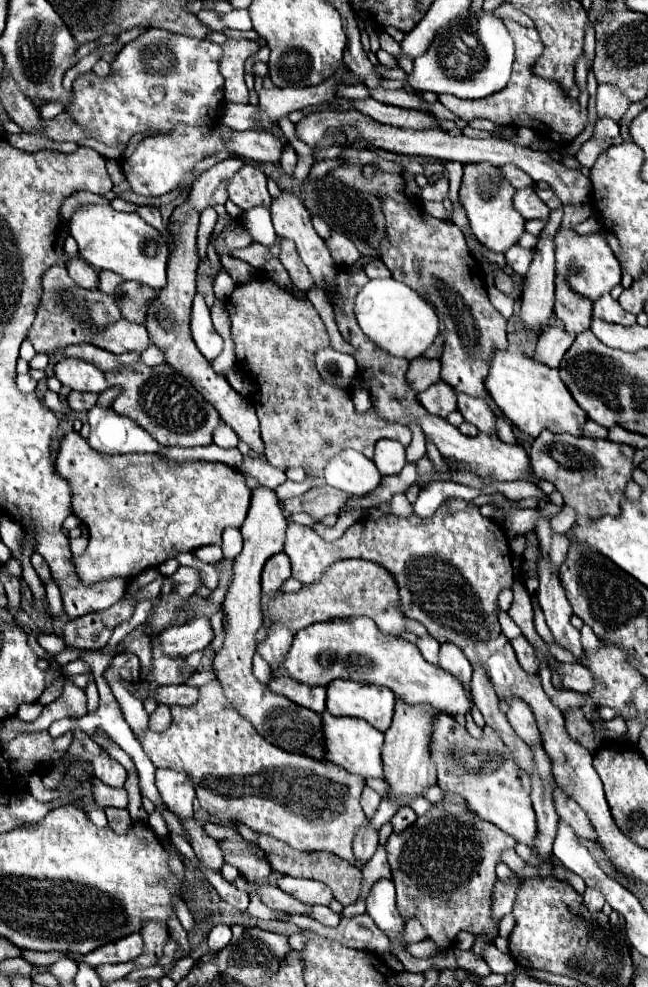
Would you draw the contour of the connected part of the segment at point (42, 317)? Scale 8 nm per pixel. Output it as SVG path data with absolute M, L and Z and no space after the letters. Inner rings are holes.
M53 265L43 275L43 297L37 309L37 317L27 333L37 353L53 355L69 345L85 343L87 335L99 331L103 325L113 323L121 317L121 309L117 309L117 299L113 295L101 291L89 291L79 285L67 275L67 269L61 265ZM79 323L93 323L93 325L79 325Z

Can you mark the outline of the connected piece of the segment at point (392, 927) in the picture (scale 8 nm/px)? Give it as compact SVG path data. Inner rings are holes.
M379 879L367 897L367 913L397 949L407 949L403 941L405 921L395 907L395 887L391 879Z

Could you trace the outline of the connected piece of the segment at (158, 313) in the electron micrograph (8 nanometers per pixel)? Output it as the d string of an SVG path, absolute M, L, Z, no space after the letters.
M183 203L181 207L177 207L173 211L171 217L171 231L177 233L173 245L171 245L171 257L169 257L169 267L167 267L167 285L163 289L159 289L157 293L157 303L153 303L153 307L149 309L149 317L145 321L145 327L149 331L149 339L155 347L159 347L165 355L165 363L173 365L173 369L177 369L183 377L189 377L189 381L193 381L193 385L199 389L199 393L215 405L215 409L221 413L221 419L237 433L237 437L241 441L245 441L255 453L263 455L263 441L259 435L259 421L257 421L257 413L251 405L249 399L245 399L243 395L239 395L223 375L215 373L211 363L205 361L205 357L201 357L201 351L197 349L191 333L189 333L189 313L191 313L191 303L195 297L195 275L197 275L197 267L199 267L199 257L197 257L197 245L195 245L195 237L197 237L197 225L199 225L199 213L195 209L191 209L189 203Z

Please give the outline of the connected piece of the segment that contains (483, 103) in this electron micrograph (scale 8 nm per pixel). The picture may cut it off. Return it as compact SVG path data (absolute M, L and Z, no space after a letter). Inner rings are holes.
M505 19L503 23L507 25L507 29L515 41L515 63L513 63L513 73L511 73L509 85L501 93L495 93L493 97L485 97L485 99L477 99L477 101L459 99L453 95L439 95L439 101L463 121L471 121L473 117L479 117L479 119L489 119L501 127L515 127L515 129L529 127L535 131L537 137L549 139L549 141L557 143L559 147L573 143L573 139L579 133L583 133L583 129L589 125L589 113L581 111L579 101L571 99L561 89L561 85L555 85L557 81L549 81L549 79L537 77L533 73L535 59L541 57L541 53L545 49L537 29L523 27L523 25L515 23L513 19Z

